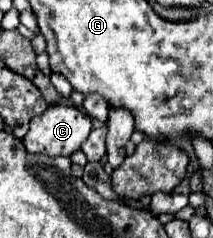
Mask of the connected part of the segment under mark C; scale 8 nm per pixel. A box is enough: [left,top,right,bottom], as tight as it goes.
[24,104,92,158]

